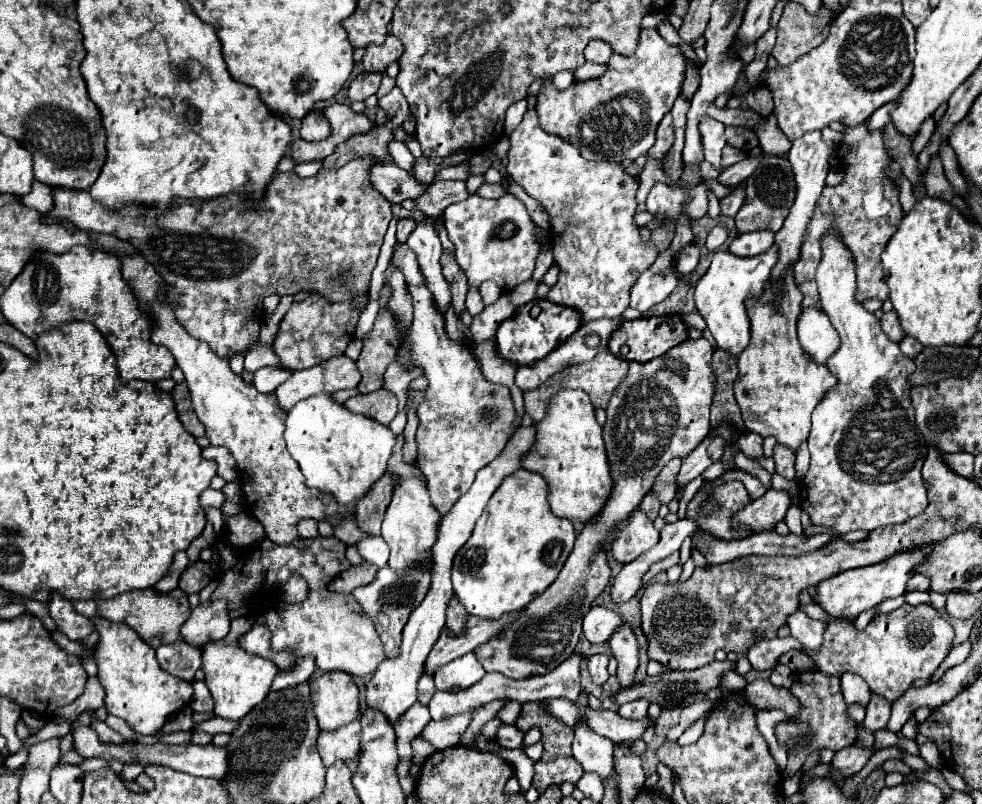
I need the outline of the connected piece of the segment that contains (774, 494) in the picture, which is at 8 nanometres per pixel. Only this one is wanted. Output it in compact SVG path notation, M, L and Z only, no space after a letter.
M767 490L763 498L753 500L751 504L747 504L743 510L739 510L731 520L733 520L733 528L741 528L747 526L753 534L757 532L765 532L765 530L773 530L777 522L781 522L785 518L785 512L789 508L789 494L787 492L779 492L779 490Z

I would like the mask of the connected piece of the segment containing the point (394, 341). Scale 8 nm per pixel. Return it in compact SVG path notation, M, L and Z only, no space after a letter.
M383 286L381 290L381 310L375 320L373 330L363 340L363 350L357 360L357 368L361 372L361 382L357 384L357 390L361 394L375 392L383 384L383 372L385 368L395 360L397 346L399 346L399 328L393 320L393 316L383 310L383 304L389 298L389 288Z

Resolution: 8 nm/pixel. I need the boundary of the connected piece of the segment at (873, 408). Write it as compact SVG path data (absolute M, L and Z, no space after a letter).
M829 232L823 238L823 258L817 268L817 286L823 302L821 306L839 332L841 346L827 362L831 374L837 376L837 386L825 394L823 402L817 404L813 412L813 428L807 438L811 466L801 486L801 508L809 514L815 526L831 528L837 534L851 530L871 532L879 526L901 524L921 514L928 505L927 486L921 478L925 444L923 436L919 436L919 430L915 428L909 396L909 374L915 370L915 364L899 350L897 342L891 342L885 336L875 314L855 302L855 264L851 260L851 252L835 232Z

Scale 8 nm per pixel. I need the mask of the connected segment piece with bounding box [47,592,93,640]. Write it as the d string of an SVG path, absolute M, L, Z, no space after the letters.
M51 592L51 598L47 600L47 608L49 608L49 616L57 624L57 630L65 634L69 640L83 640L93 632L89 618L77 614L73 610L71 600L59 596L57 592Z

